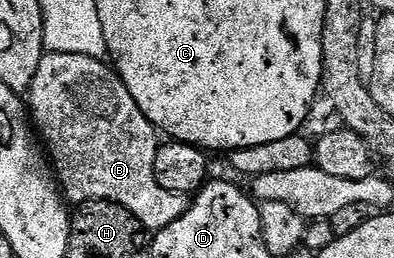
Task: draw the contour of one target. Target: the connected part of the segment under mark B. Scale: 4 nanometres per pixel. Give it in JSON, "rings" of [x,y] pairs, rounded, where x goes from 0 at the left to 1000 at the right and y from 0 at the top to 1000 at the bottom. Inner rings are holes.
{"rings":[[[109,205],[102,264],[91,264],[91,295],[71,353],[71,442],[132,632],[142,702],[170,787],[292,783],[297,798],[325,806],[325,822],[335,822],[335,837],[355,853],[363,895],[371,899],[426,884],[437,853],[457,853],[457,837],[467,837],[472,810],[487,795],[475,756],[406,729],[396,698],[404,508],[393,504],[376,450],[355,434],[355,403],[335,388],[335,357],[325,357],[297,271],[261,229],[190,209]]]}

